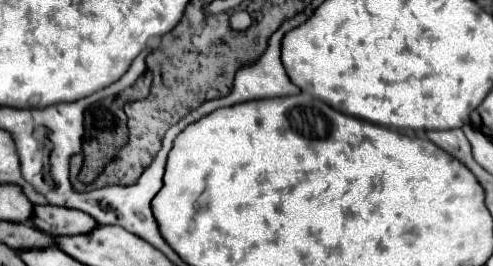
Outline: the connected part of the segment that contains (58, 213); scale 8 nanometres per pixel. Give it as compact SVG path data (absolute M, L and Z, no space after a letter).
M33 205L35 217L31 217L31 223L47 233L49 237L55 235L81 235L89 233L97 227L93 217L87 217L87 213L67 207L53 207L53 205Z

